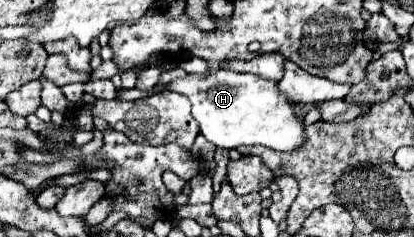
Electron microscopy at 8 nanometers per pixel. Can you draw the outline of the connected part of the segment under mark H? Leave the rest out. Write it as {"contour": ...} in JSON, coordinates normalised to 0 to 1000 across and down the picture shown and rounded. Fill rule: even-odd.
{"contour":[[[531,295],[502,329],[454,312],[449,329],[411,346],[406,371],[459,414],[464,489],[483,523],[488,574],[527,624],[556,633],[585,608],[623,608],[676,641],[705,641],[744,599],[734,557],[734,489],[710,473],[715,430],[696,422],[696,405],[671,380],[667,346],[609,312]]]}

